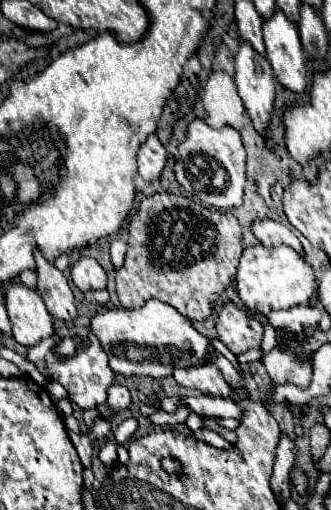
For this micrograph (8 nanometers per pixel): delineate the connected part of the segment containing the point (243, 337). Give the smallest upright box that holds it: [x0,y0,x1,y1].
[214,300,264,356]

